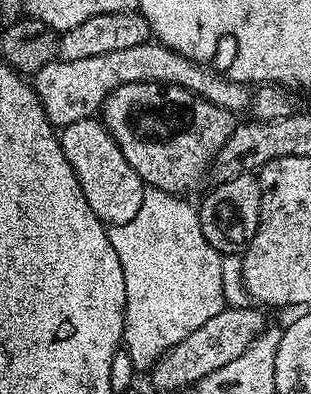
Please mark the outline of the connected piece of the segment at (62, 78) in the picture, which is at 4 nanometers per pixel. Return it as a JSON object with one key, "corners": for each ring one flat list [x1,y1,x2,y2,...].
{"corners":[[150,41,131,49,119,49,116,53,103,53,99,57,82,57,79,61,56,58,33,74,31,86,41,99,45,116,57,129,71,125,71,121,94,118,112,91,119,89,119,85,132,83,179,85,223,109,234,113,244,112,249,106,250,88,244,83,235,82,228,74,216,75,213,69,175,53,170,47]]}

